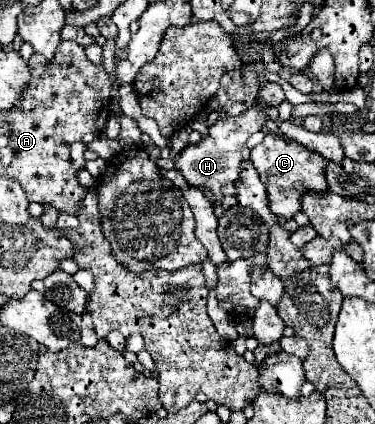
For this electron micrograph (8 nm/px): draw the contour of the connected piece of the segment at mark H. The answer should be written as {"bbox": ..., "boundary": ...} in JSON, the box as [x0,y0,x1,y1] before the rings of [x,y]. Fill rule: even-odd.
{"bbox":[175,107,267,203],"boundary":[[[251,107],[249,111],[241,113],[239,117],[223,115],[215,125],[209,127],[209,135],[201,139],[197,145],[187,145],[179,161],[175,161],[175,169],[185,177],[185,181],[193,187],[209,187],[213,191],[215,203],[221,203],[221,185],[233,183],[233,179],[239,177],[241,171],[241,151],[245,147],[245,141],[255,133],[261,131],[267,115],[259,111],[257,107]]]}

